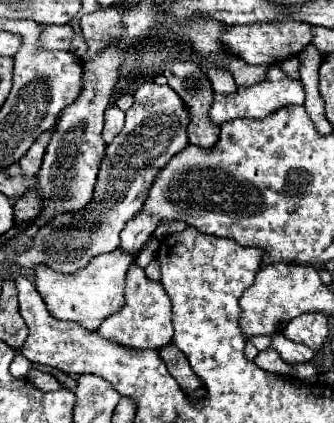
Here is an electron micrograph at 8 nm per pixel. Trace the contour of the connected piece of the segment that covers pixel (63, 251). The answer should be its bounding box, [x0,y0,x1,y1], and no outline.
[16,82,188,274]

